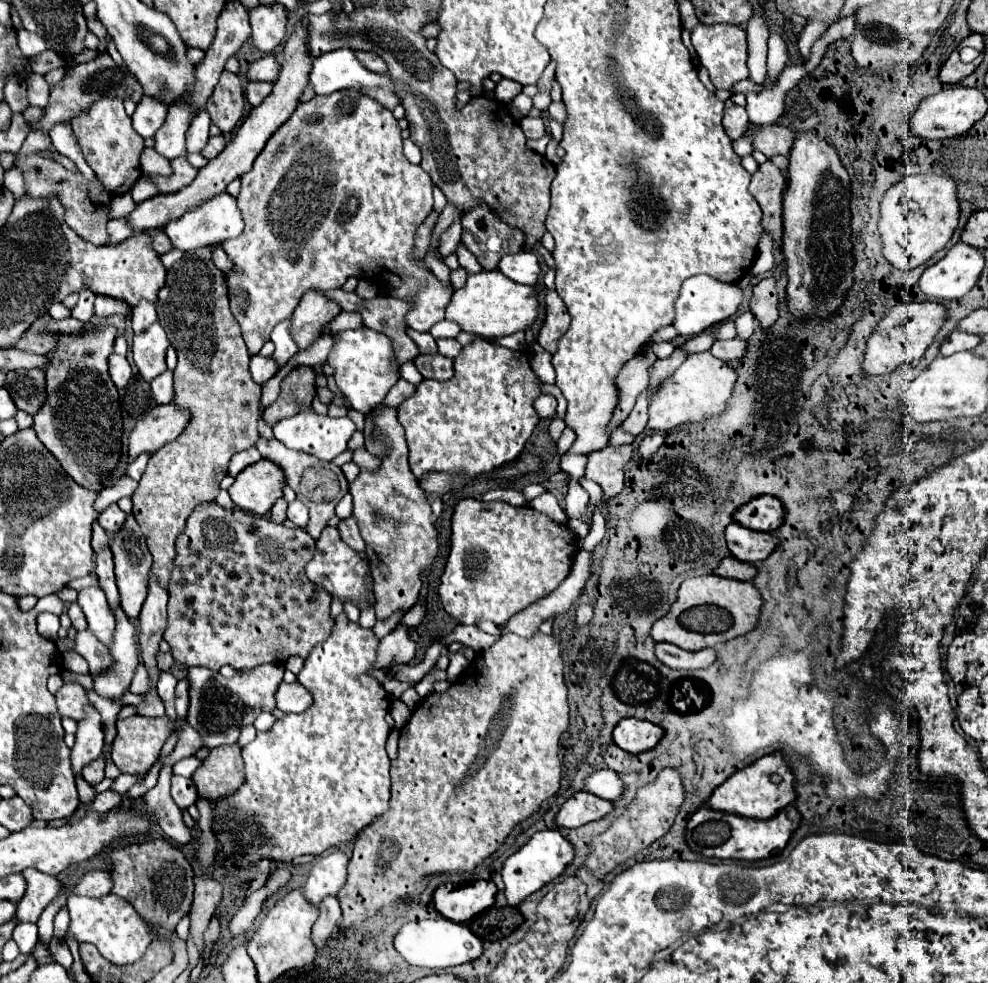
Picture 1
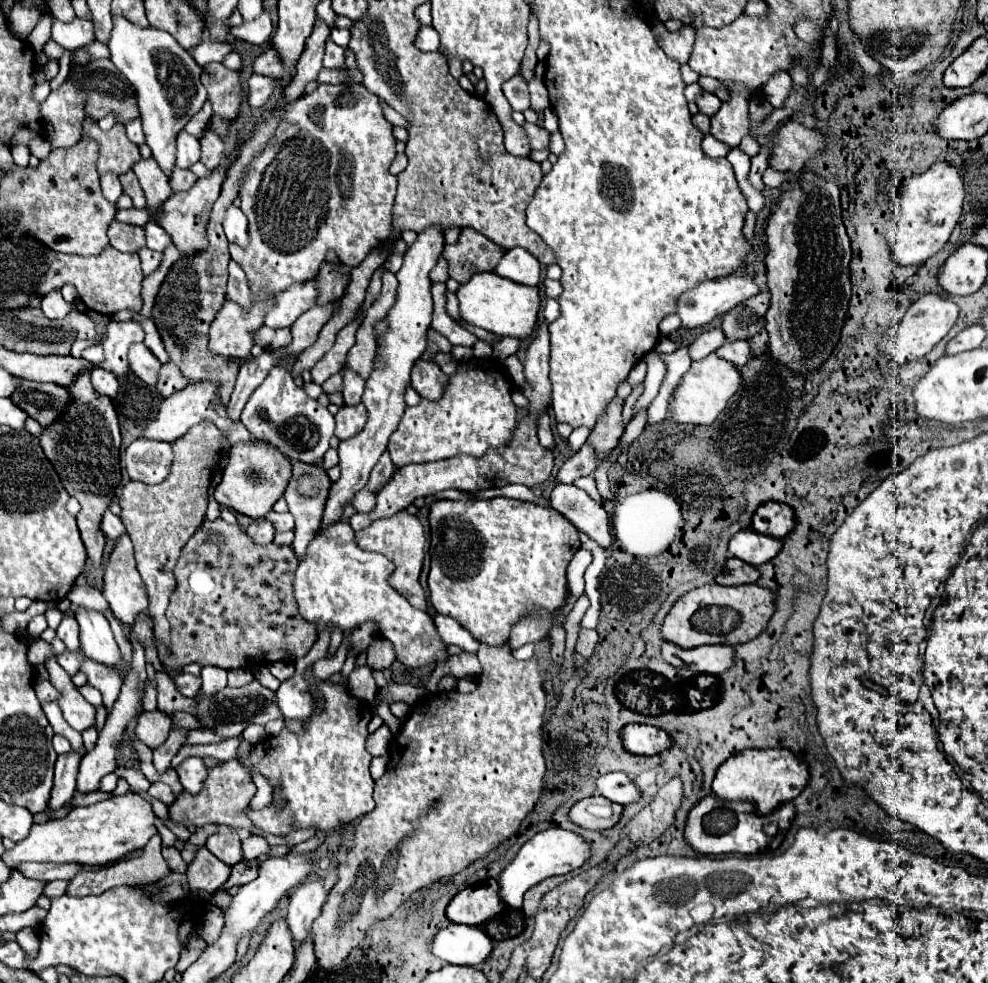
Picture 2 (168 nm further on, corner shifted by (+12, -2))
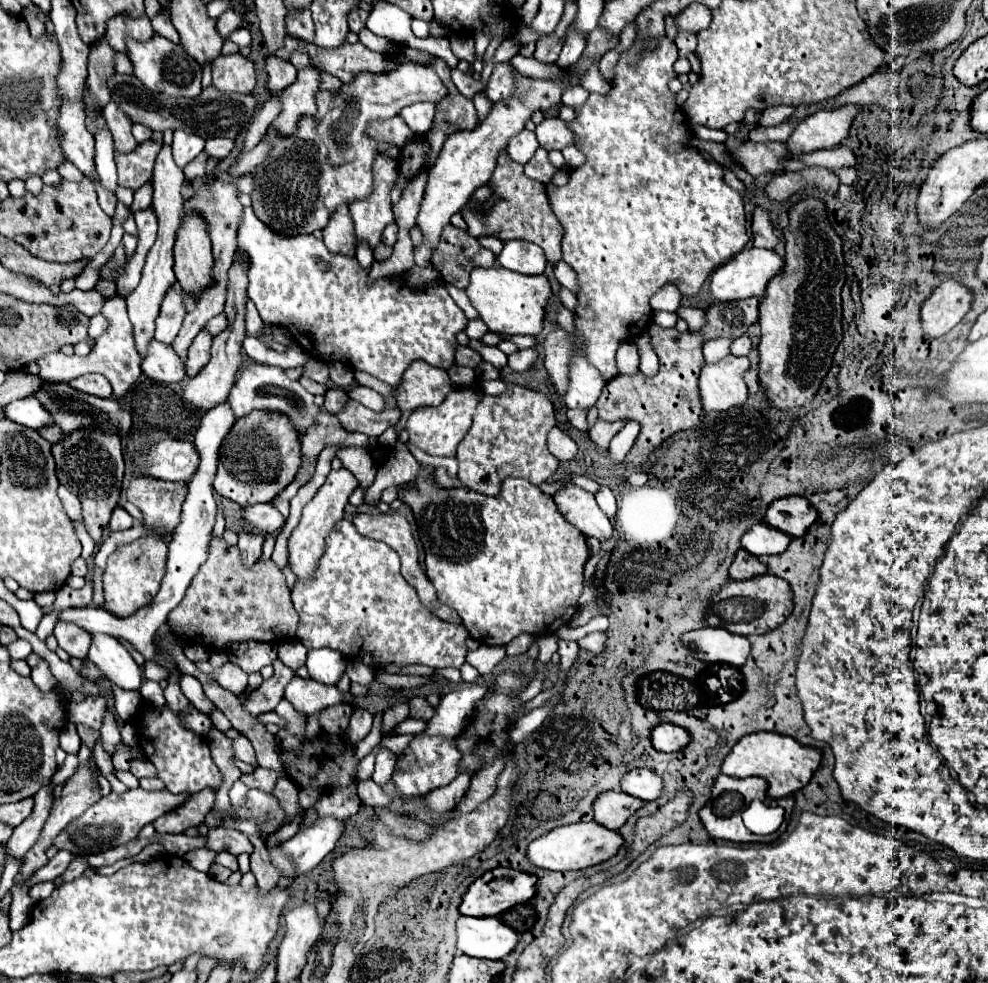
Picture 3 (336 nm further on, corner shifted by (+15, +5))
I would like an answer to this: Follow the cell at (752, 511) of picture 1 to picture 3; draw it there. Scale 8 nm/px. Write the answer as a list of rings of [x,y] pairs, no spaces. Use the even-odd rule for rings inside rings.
[[[787,496],[773,500],[763,518],[765,524],[797,538],[807,532],[807,528],[817,520],[815,508],[801,496]]]

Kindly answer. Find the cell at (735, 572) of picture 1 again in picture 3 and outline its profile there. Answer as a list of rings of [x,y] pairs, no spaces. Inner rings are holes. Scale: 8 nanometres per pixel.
[[[737,550],[735,560],[729,568],[729,578],[731,580],[747,580],[753,576],[761,576],[767,572],[767,566],[753,554],[749,554],[747,550]]]

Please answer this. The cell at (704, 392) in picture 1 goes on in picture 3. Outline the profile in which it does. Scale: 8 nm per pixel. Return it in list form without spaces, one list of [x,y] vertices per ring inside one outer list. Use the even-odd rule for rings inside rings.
[[[725,356],[715,364],[703,364],[699,376],[701,406],[705,412],[719,412],[731,406],[741,406],[747,400],[747,386],[743,372],[749,368],[749,360],[737,356]]]

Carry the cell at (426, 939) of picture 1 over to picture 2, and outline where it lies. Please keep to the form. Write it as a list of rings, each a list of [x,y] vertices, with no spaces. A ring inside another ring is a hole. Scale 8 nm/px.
[[[450,923],[440,929],[432,953],[452,965],[480,965],[494,951],[494,941],[480,927]]]

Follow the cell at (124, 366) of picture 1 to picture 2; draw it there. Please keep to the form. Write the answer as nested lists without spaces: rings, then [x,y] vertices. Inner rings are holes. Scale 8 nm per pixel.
[[[92,369],[90,377],[92,377],[92,387],[96,389],[96,393],[106,395],[110,399],[116,397],[116,393],[118,393],[118,379],[112,377],[112,373],[108,373],[104,369]]]

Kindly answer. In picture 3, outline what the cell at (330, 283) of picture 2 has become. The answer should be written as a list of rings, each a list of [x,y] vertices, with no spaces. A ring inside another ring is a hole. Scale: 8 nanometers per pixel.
[[[341,206],[329,220],[323,230],[323,242],[329,252],[345,254],[355,258],[355,238],[353,238],[353,222],[349,218],[347,206]]]

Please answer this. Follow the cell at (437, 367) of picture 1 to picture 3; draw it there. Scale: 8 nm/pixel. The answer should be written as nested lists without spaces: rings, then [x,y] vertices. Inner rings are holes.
[[[423,360],[413,362],[405,370],[401,386],[397,388],[397,402],[402,412],[401,419],[396,425],[397,434],[405,428],[411,410],[419,406],[439,406],[453,388],[455,386],[451,384],[445,370],[429,366]]]

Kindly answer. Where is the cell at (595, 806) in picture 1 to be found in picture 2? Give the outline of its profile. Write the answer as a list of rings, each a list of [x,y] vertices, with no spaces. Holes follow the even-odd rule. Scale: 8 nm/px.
[[[592,795],[578,801],[570,809],[570,819],[584,829],[604,831],[604,829],[614,827],[620,821],[622,809],[624,809],[622,805],[612,803],[602,795]]]

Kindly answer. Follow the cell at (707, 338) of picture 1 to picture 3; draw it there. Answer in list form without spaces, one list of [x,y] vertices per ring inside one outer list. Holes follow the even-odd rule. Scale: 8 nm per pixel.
[[[597,420],[595,426],[589,430],[589,434],[591,434],[593,442],[603,450],[603,448],[607,448],[607,444],[611,442],[611,438],[613,438],[625,424],[627,424],[627,420],[619,420],[619,422],[613,423]]]

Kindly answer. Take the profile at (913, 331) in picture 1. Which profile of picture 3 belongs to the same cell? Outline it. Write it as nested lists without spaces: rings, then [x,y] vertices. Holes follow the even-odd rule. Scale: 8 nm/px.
[[[957,280],[939,284],[921,306],[921,328],[931,338],[947,334],[961,322],[971,306],[971,292]]]

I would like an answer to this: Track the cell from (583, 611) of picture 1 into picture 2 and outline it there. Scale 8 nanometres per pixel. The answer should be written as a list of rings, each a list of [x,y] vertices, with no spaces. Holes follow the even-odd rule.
[[[582,629],[582,631],[580,631],[580,637],[578,637],[578,643],[576,643],[576,653],[582,655],[584,659],[588,659],[588,657],[594,653],[596,641],[598,641],[598,633],[596,633],[596,631]]]

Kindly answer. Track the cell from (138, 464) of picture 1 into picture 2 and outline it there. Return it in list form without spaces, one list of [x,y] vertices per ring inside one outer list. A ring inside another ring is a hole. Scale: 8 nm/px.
[[[136,439],[126,449],[126,469],[130,479],[142,483],[162,483],[170,475],[172,443]]]

